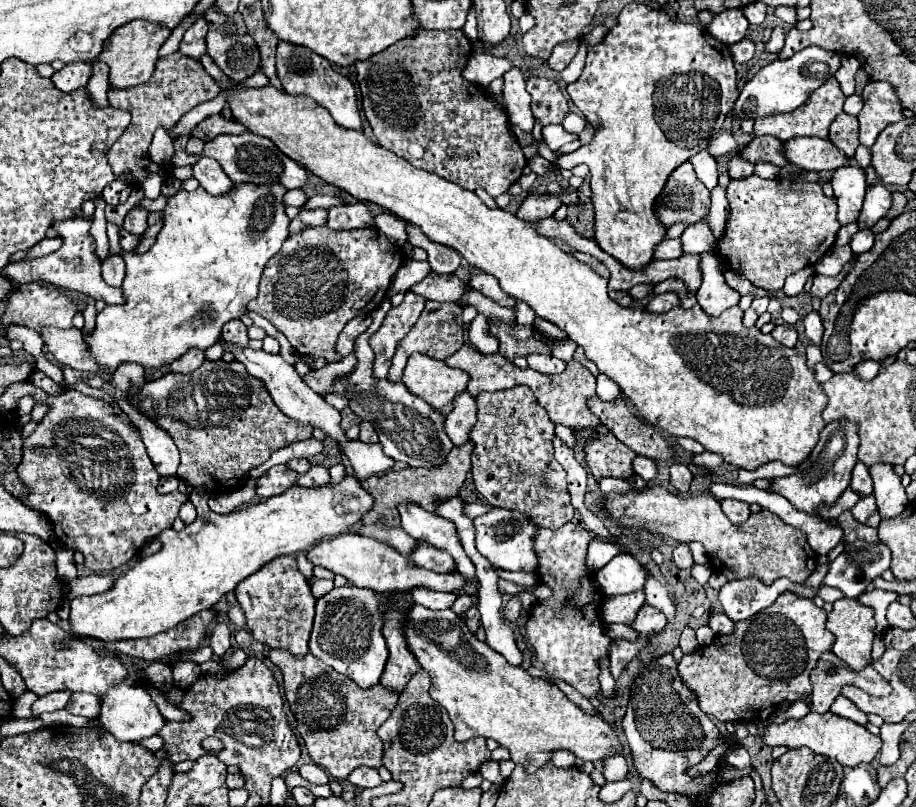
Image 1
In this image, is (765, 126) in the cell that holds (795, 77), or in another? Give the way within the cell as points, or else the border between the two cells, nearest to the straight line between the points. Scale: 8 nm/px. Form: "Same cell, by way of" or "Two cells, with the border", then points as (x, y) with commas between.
Two cells, with the border (755, 121), (757, 119), (764, 119), (766, 116), (796, 110), (822, 84)

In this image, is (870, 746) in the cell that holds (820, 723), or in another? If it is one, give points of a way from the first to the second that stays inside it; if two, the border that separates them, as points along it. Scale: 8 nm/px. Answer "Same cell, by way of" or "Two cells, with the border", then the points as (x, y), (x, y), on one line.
Same cell, by way of (865, 746)

